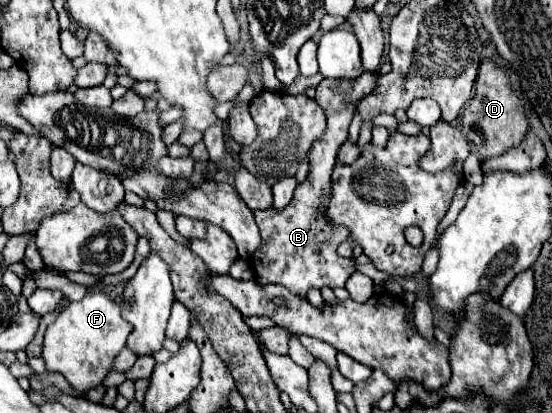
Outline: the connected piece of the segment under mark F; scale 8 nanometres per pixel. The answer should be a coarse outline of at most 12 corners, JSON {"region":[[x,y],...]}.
{"region":[[90,289],[46,329],[42,359],[74,389],[104,381],[132,325]]}

